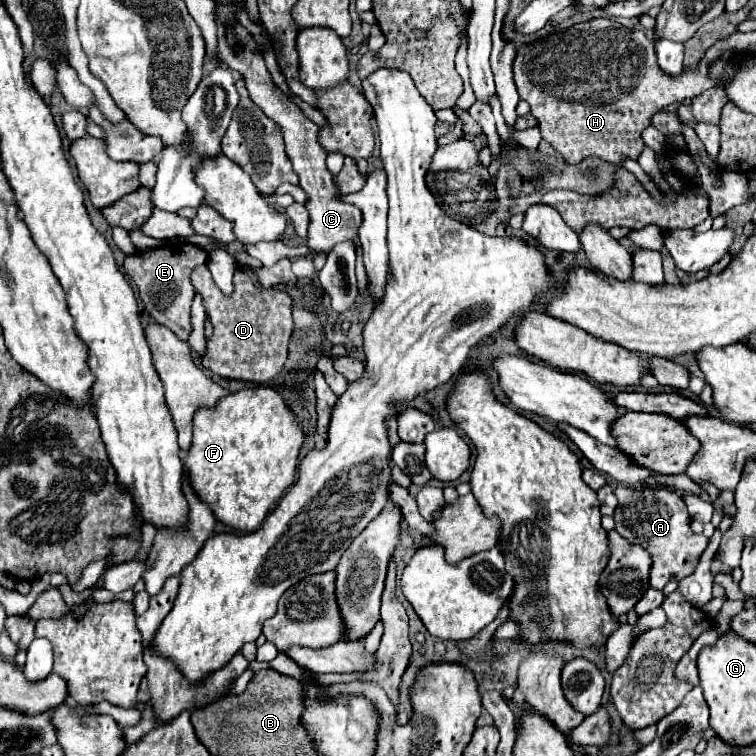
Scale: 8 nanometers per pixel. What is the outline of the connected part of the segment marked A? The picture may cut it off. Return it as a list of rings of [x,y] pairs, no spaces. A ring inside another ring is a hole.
[[[617,487],[615,495],[619,505],[615,509],[615,531],[629,541],[643,541],[643,547],[649,551],[653,565],[649,583],[653,589],[663,589],[665,583],[691,575],[697,567],[701,553],[707,547],[705,535],[695,535],[691,531],[691,519],[687,515],[681,495],[665,487]]]

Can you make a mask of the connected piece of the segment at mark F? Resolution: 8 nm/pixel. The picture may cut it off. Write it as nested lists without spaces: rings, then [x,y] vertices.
[[[253,387],[229,393],[221,397],[215,407],[197,411],[193,419],[193,443],[183,457],[183,463],[189,471],[191,485],[199,497],[209,503],[217,519],[241,531],[255,531],[273,505],[277,505],[283,493],[293,485],[301,445],[303,429],[289,403],[273,387]]]

